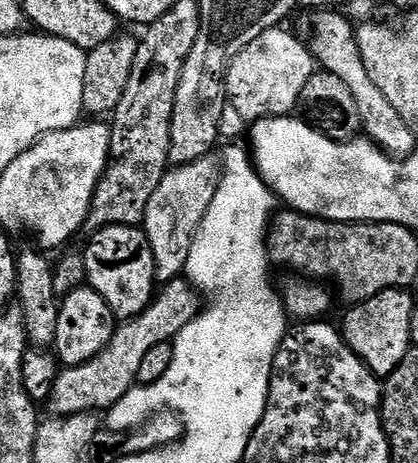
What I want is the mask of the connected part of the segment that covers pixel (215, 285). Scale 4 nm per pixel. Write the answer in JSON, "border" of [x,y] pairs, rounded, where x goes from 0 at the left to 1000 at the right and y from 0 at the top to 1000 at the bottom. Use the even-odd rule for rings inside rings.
{"border":[[[553,315],[536,328],[533,341],[529,339],[531,382],[524,389],[524,404],[510,423],[510,441],[500,441],[500,449],[462,510],[462,527],[452,536],[452,562],[443,577],[447,607],[493,641],[498,635],[500,641],[514,646],[507,648],[505,663],[498,670],[493,663],[452,700],[443,700],[443,708],[433,708],[428,724],[416,730],[411,786],[404,788],[402,801],[371,827],[316,834],[313,844],[278,877],[266,879],[261,920],[313,920],[313,911],[333,911],[333,903],[349,903],[352,894],[359,894],[371,879],[407,873],[407,877],[419,877],[419,886],[438,886],[438,903],[447,903],[447,920],[457,920],[457,929],[467,929],[467,920],[495,920],[495,911],[505,911],[505,920],[514,920],[514,946],[572,946],[572,955],[584,955],[591,963],[615,924],[615,916],[624,907],[629,883],[639,877],[639,840],[648,827],[648,788],[658,775],[658,760],[667,752],[667,741],[677,737],[677,724],[691,711],[691,680],[684,661],[677,657],[675,641],[663,633],[663,626],[648,620],[648,609],[639,603],[639,575],[644,577],[639,499],[644,482],[663,454],[663,430],[651,419],[648,408],[629,393],[629,382],[620,376],[620,369],[612,367],[603,335],[589,322],[584,324],[572,315]]]}

